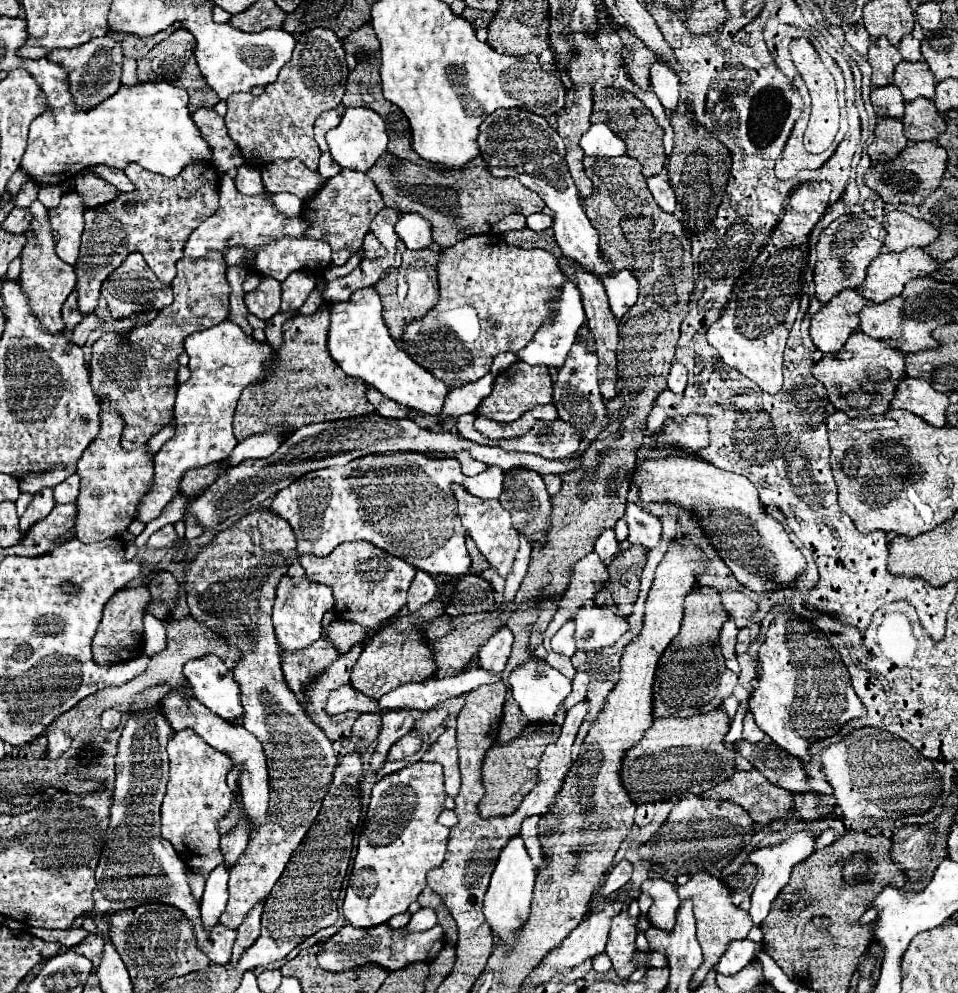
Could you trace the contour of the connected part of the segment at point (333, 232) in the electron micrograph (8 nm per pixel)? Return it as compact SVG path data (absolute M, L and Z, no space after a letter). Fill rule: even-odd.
M345 169L341 171L341 175L329 179L313 199L303 203L301 215L311 223L311 227L307 229L307 237L327 241L333 249L333 263L343 265L345 261L349 261L351 255L361 251L363 237L369 233L369 223L383 207L383 197L373 181L367 177L367 173Z

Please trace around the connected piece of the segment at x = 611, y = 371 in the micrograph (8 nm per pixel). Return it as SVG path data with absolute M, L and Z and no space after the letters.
M573 263L573 267L577 269L577 287L581 291L583 307L585 307L585 313L587 313L587 325L589 325L589 329L593 333L593 339L595 339L595 351L597 351L597 357L599 357L601 393L603 393L603 399L609 401L617 395L617 389L615 389L615 381L617 381L617 341L619 341L617 323L615 323L615 317L609 309L609 301L607 301L607 293L605 293L603 283L595 275L589 275L589 271L577 267L577 263Z

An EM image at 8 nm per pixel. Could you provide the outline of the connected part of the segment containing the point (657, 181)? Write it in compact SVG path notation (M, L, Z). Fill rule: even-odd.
M659 175L647 177L647 185L649 185L649 191L651 191L651 195L655 197L657 205L659 205L663 211L673 213L677 199L675 199L675 193L673 193L671 185L669 185L665 179L661 179Z

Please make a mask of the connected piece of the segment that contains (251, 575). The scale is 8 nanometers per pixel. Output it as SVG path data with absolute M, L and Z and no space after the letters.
M269 509L255 511L241 521L237 521L231 529L219 533L213 537L213 541L197 553L197 557L189 563L187 571L187 603L191 617L199 623L203 623L207 629L217 633L221 639L225 639L227 645L239 649L239 661L233 669L233 675L241 687L241 701L245 709L245 721L243 727L255 735L267 757L267 769L269 769L269 813L267 821L257 827L247 843L247 849L241 853L237 863L231 867L231 879L229 879L229 903L225 911L221 913L221 923L227 927L239 927L247 913L257 905L263 903L277 879L281 877L291 853L301 843L309 827L313 825L315 817L319 815L321 803L327 795L327 787L333 779L333 769L339 763L337 755L331 747L331 741L325 737L325 733L311 721L311 717L305 713L301 703L297 703L297 697L287 687L281 671L281 659L279 659L279 645L275 639L275 629L271 621L271 609L275 599L275 589L283 573L289 569L291 561L297 557L295 553L295 539L293 529L283 521L277 519Z

